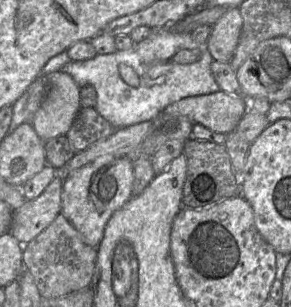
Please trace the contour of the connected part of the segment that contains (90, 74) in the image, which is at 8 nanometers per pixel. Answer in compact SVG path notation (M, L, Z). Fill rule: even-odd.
M162 27L153 29L146 39L127 50L97 54L84 61L70 61L60 71L69 74L80 88L93 86L97 93L95 110L115 129L119 129L152 121L168 105L181 99L219 91L220 87L211 72L212 61L206 43L194 41L190 33L179 33L172 27ZM181 50L197 50L199 59L191 64L179 64L174 57ZM121 63L129 65L137 73L137 87L126 84L120 77L118 66Z

